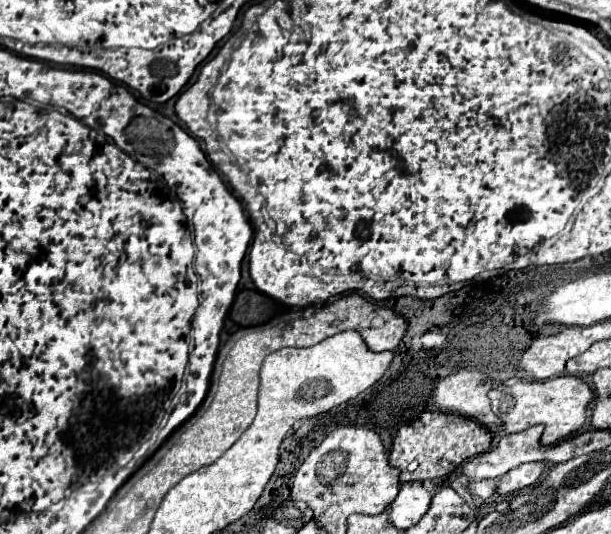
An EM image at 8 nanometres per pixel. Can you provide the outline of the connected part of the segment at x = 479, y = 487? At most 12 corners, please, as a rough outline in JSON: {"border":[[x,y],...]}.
{"border":[[473,481],[467,485],[471,495],[489,499],[497,481]]}

